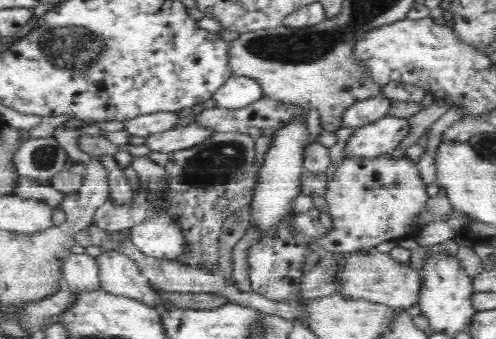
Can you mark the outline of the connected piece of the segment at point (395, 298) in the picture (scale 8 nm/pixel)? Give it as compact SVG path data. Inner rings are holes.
M381 252L376 255L360 255L360 257L350 255L348 265L340 278L344 280L344 287L338 293L368 298L374 302L384 302L401 310L407 310L418 303L422 285L427 279L424 267L416 268L410 263L396 261L389 253Z

